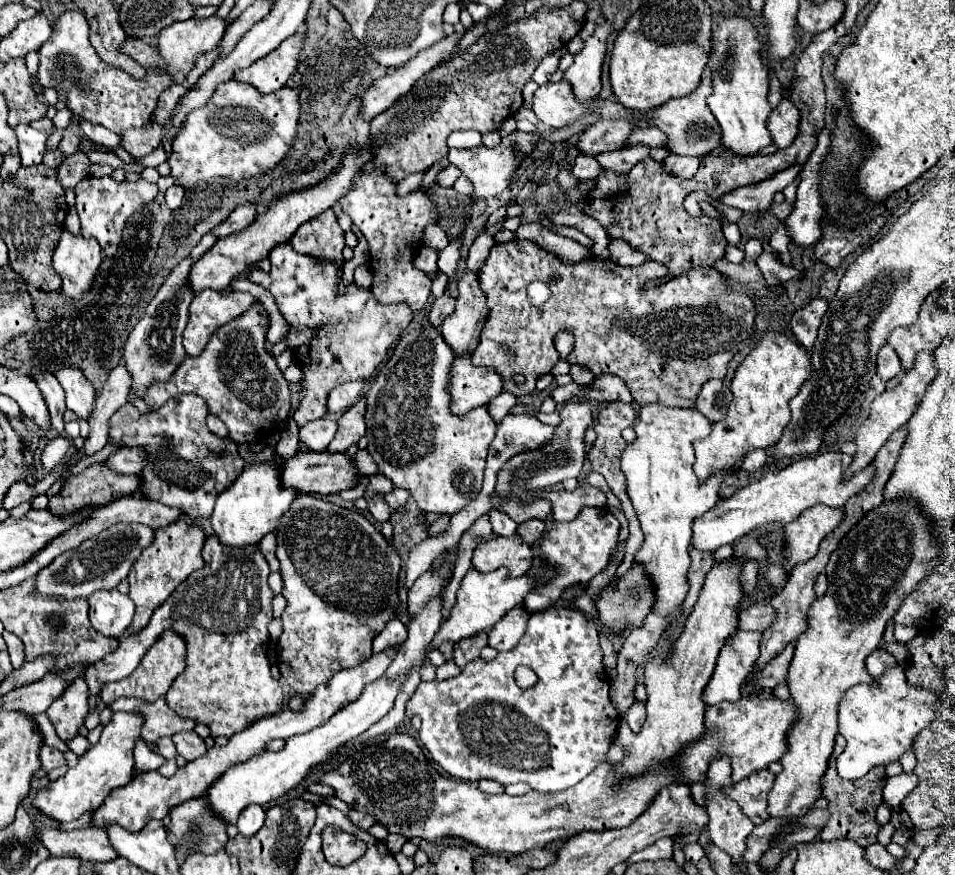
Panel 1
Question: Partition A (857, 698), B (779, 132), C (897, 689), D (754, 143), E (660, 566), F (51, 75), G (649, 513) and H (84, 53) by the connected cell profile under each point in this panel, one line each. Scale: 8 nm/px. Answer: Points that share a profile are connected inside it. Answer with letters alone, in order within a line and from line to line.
A C
B
D
E G
F H

